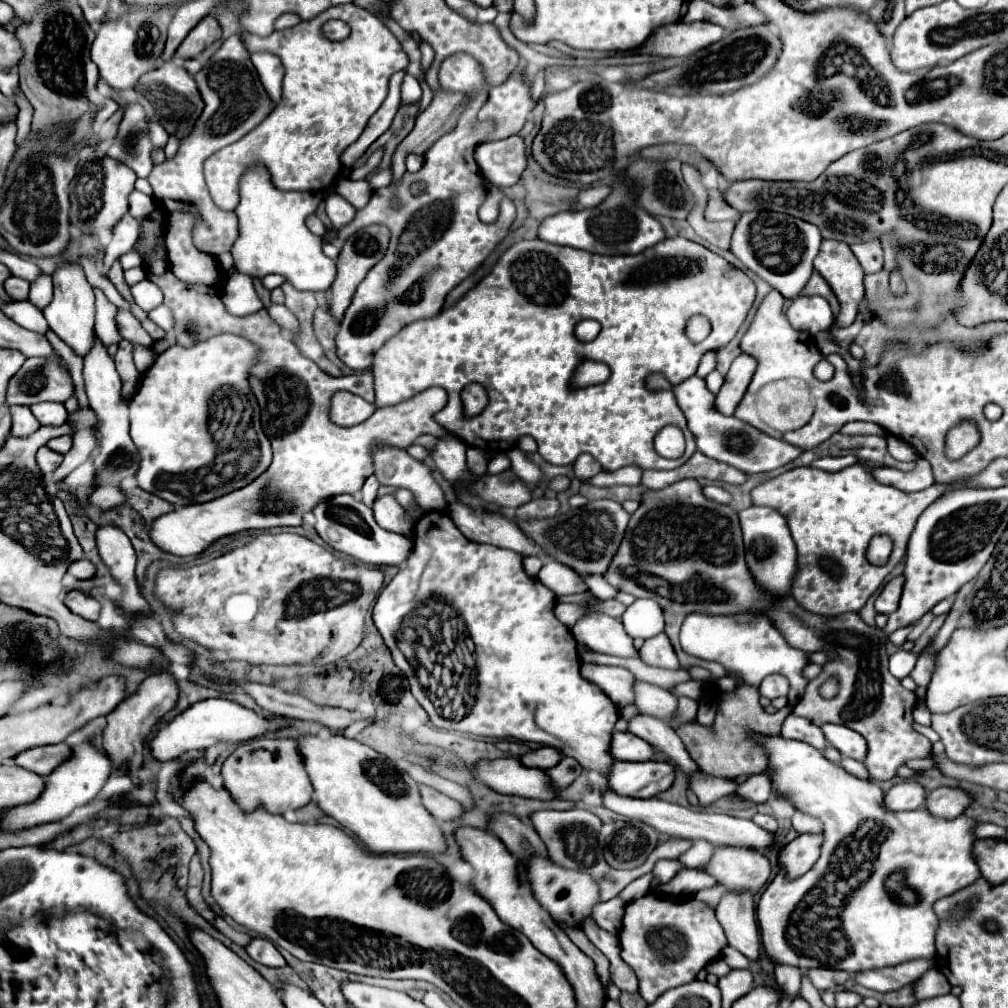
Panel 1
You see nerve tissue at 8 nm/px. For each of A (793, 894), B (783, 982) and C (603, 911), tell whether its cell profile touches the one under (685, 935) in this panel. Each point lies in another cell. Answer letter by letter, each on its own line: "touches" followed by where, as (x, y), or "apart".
A: apart
B: apart
C: touches (621, 920)

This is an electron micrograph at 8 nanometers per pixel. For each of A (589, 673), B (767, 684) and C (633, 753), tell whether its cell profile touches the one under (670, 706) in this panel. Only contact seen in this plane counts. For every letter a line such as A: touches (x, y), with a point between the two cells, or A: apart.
A: touches (634, 691)
B: apart
C: apart

